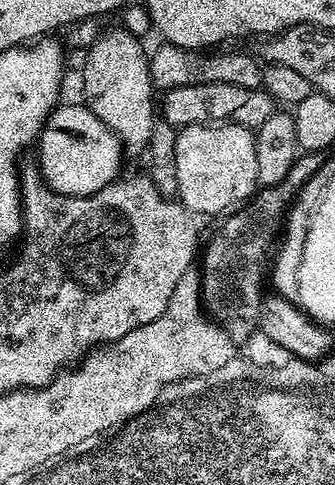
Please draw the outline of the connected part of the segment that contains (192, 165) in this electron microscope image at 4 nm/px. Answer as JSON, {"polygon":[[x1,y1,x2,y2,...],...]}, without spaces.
{"polygon":[[237,123,189,124,178,128,177,185,178,202,196,216,230,212,247,202,257,190,257,145,255,131]]}

